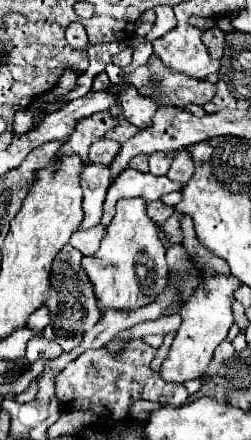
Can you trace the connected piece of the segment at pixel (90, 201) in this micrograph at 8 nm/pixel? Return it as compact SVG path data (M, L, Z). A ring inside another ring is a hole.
M86 164L82 172L82 190L84 190L84 220L78 230L92 228L102 218L102 204L110 184L110 174L104 164Z

